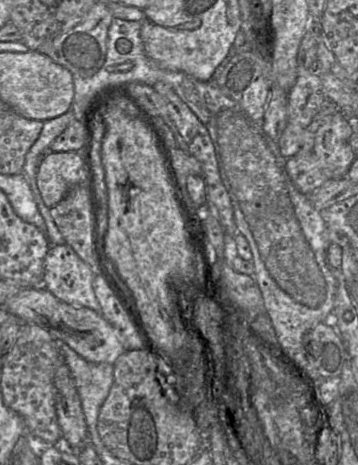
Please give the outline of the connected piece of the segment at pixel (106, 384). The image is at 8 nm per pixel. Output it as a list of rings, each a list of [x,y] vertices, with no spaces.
[[[58,341],[58,349],[74,380],[90,441],[97,430],[100,409],[114,381],[114,366],[106,362],[89,363],[61,341]]]

